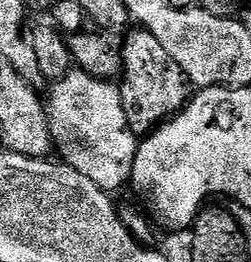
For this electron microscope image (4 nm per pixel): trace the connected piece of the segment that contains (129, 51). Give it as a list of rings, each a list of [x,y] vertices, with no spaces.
[[[134,28],[125,35],[121,43],[122,73],[120,75],[120,89],[122,103],[124,104],[124,116],[128,116],[128,124],[132,132],[139,136],[151,134],[162,123],[179,114],[186,103],[192,97],[192,83],[186,78],[186,74],[164,52],[160,40],[152,36],[152,32],[141,28]]]

